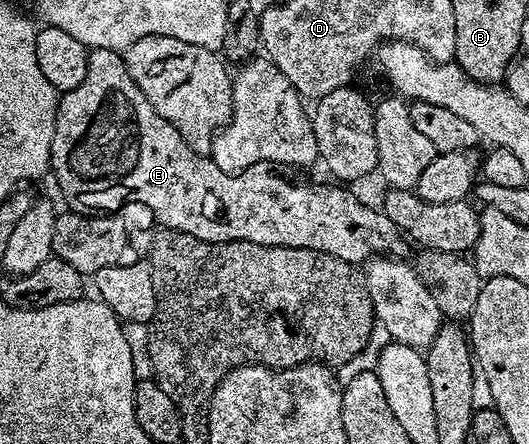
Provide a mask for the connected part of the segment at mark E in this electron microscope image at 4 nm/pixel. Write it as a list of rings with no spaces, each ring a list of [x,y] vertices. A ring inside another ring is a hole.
[[[114,49],[91,50],[88,54],[86,79],[82,79],[82,83],[78,83],[78,87],[74,87],[74,91],[65,93],[59,98],[56,106],[56,122],[54,123],[52,164],[50,169],[53,174],[56,172],[56,181],[60,184],[60,193],[72,204],[69,206],[73,210],[115,211],[121,209],[130,201],[142,203],[146,207],[150,207],[153,218],[163,228],[182,231],[186,235],[194,235],[203,241],[249,241],[250,243],[258,243],[259,245],[277,245],[278,247],[290,247],[291,249],[322,251],[326,255],[334,255],[338,259],[342,259],[346,263],[357,267],[363,266],[365,263],[381,255],[403,254],[400,252],[403,251],[404,245],[406,246],[405,238],[402,236],[400,229],[394,227],[394,223],[390,223],[388,216],[379,208],[371,209],[370,206],[363,205],[348,190],[351,188],[341,187],[336,183],[331,183],[332,185],[299,185],[296,181],[287,181],[280,174],[283,172],[277,171],[268,163],[255,165],[241,173],[227,173],[226,171],[222,171],[222,167],[218,167],[212,162],[211,156],[194,152],[186,143],[186,139],[182,139],[182,135],[178,135],[178,131],[174,131],[174,127],[170,127],[170,123],[166,119],[162,119],[162,115],[158,115],[158,111],[154,111],[154,107],[150,107],[146,95],[142,95],[142,91],[134,83],[134,79],[130,79],[130,71],[126,67],[123,56]]]

